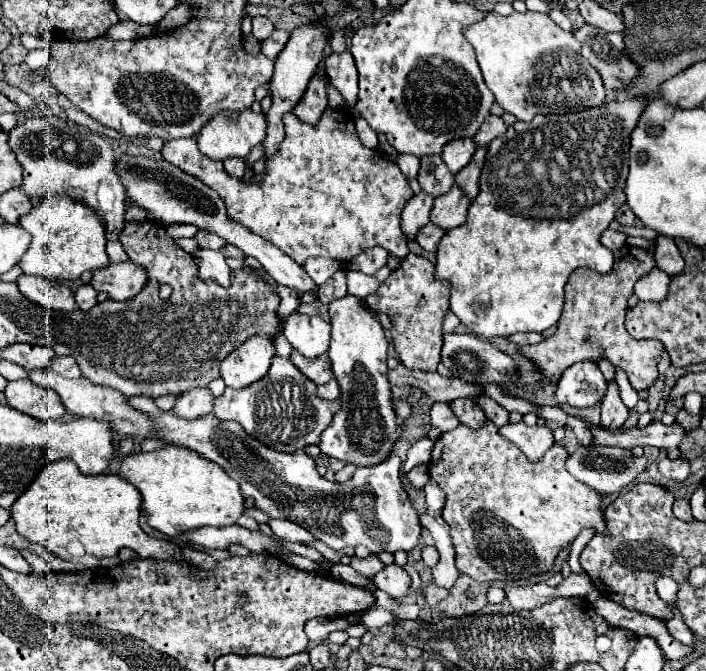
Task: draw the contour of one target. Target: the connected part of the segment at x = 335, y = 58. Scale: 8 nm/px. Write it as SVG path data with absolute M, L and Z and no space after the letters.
M349 51L331 53L325 59L325 73L329 81L339 89L345 99L347 109L353 109L357 103L357 67Z

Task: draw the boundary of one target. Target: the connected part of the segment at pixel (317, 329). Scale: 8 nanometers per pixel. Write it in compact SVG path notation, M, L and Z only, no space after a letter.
M293 313L285 317L283 335L307 359L317 359L329 349L331 325L315 315Z

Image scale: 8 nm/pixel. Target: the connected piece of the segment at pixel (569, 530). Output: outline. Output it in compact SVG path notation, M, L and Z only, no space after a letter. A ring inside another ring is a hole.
M487 421L487 427L483 427L483 431L471 431L467 425L459 425L457 429L449 431L449 433L443 433L437 441L435 441L435 447L433 447L433 459L431 459L431 465L429 465L429 471L431 471L431 477L437 481L437 485L445 491L445 521L451 525L451 541L453 541L453 547L457 551L457 557L455 557L455 563L457 563L457 569L469 577L473 577L475 581L497 581L497 579L529 579L533 575L539 575L539 573L547 573L553 569L553 563L559 555L559 551L563 547L567 547L569 543L573 543L577 539L577 535L583 531L583 529L593 529L595 533L605 533L607 531L607 523L605 523L605 517L603 517L603 495L597 493L595 489L583 485L581 481L577 481L567 469L565 469L565 461L567 461L569 453L563 445L553 445L543 459L539 459L537 463L529 461L525 457L525 453L515 447L511 441L503 439L501 435L497 435L497 427Z

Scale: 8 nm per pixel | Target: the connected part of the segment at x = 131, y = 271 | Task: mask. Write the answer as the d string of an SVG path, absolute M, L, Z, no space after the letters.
M123 261L123 263L111 263L107 267L101 267L99 271L93 271L91 287L95 291L105 291L115 301L127 301L133 295L137 295L147 283L147 273L143 267Z

